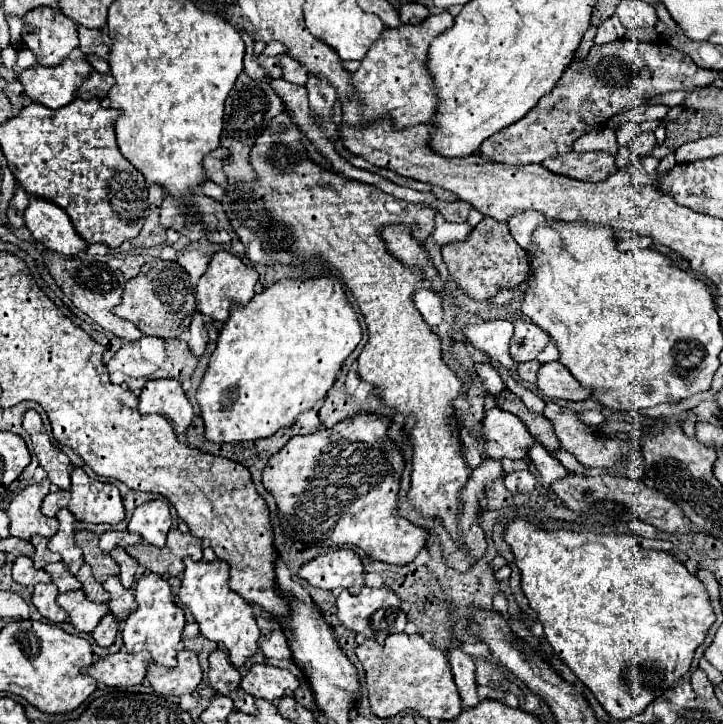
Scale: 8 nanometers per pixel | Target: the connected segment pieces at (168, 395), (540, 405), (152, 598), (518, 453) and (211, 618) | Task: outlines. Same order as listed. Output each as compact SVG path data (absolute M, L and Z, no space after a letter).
M174 379L146 381L138 399L140 399L138 411L142 415L158 413L166 417L172 423L176 435L182 435L188 429L194 411L178 381Z
M492 359L492 365L494 365L494 369L498 369L498 373L500 373L500 377L504 379L504 383L506 383L506 387L510 389L510 391L514 391L522 401L524 401L524 405L530 409L530 411L534 411L534 413L538 413L538 415L542 415L544 413L544 399L540 399L536 393L532 393L532 391L528 391L528 389L524 389L520 383L516 383L512 377L510 377L510 373L508 373L508 369L504 369L498 361L494 361Z
M144 573L134 587L134 597L138 603L138 609L128 615L122 627L122 639L124 647L128 653L138 653L138 651L148 651L152 659L158 665L174 667L176 665L176 653L180 649L182 641L182 629L184 629L184 611L174 603L170 585L164 577L156 573Z
M492 407L484 413L480 433L484 437L486 455L492 459L522 459L534 443L526 425L500 407Z
M186 557L184 567L186 569L180 577L182 585L178 591L178 599L192 611L196 623L200 625L200 633L210 641L224 643L232 665L242 667L244 661L258 651L260 629L256 625L256 615L252 607L228 587L230 565L220 559L204 563L204 561L192 561L192 557Z

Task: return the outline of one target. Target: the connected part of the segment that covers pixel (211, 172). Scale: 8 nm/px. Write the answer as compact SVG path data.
M220 147L216 149L214 153L210 153L206 159L204 159L204 167L206 167L206 173L208 173L208 179L218 183L220 187L226 185L226 175L224 175L224 157L228 155L228 150Z

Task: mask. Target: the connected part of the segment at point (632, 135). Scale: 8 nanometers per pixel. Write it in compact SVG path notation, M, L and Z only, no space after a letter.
M626 123L626 125L622 125L622 127L616 129L616 135L618 135L618 143L620 145L636 139L638 133L640 133L640 125L636 125L636 123Z

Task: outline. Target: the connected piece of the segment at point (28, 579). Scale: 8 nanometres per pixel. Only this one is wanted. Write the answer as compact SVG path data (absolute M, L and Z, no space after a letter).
M18 557L12 565L12 579L24 587L38 585L38 583L48 583L50 577L44 569L34 569L30 557Z

